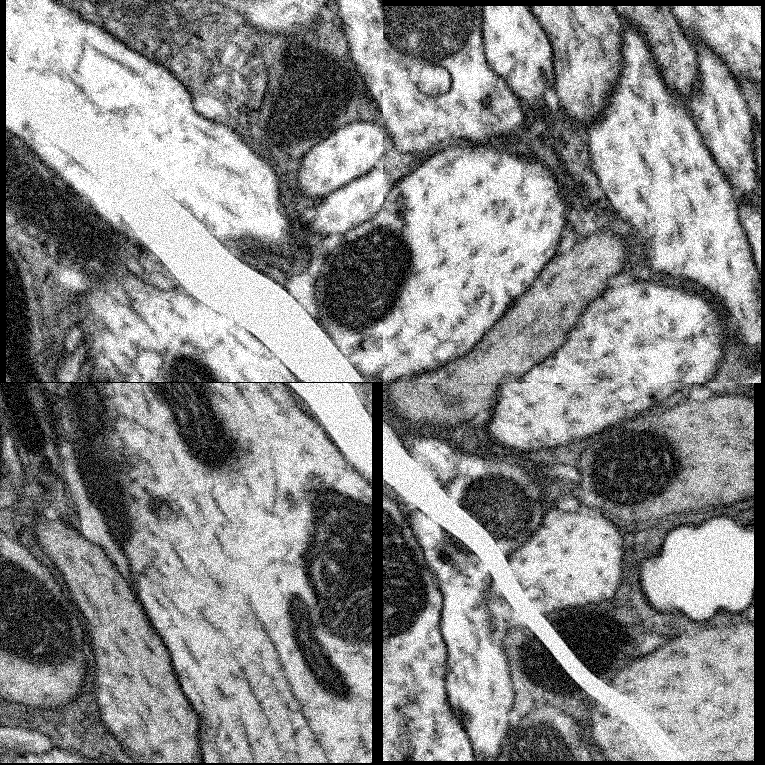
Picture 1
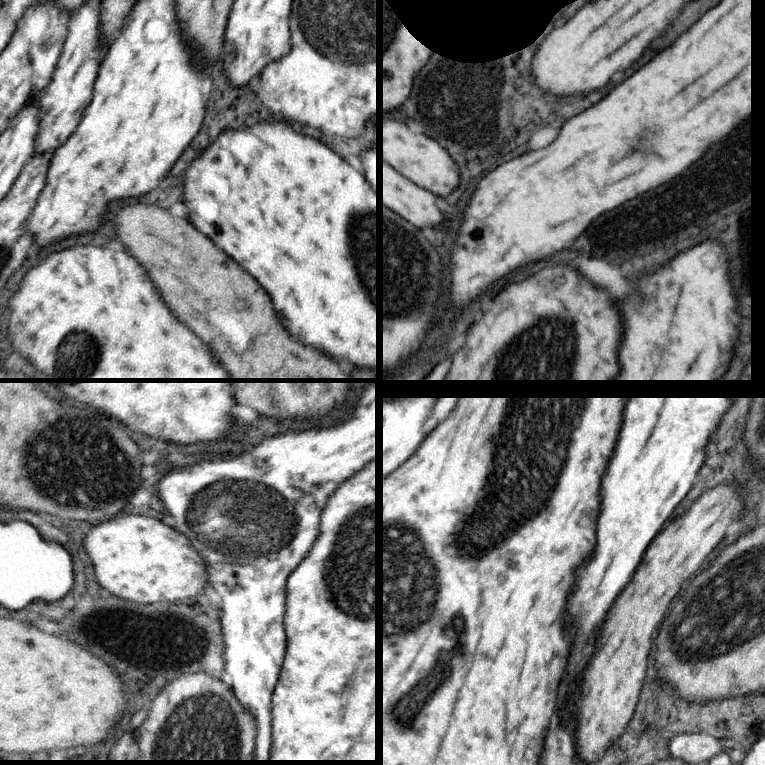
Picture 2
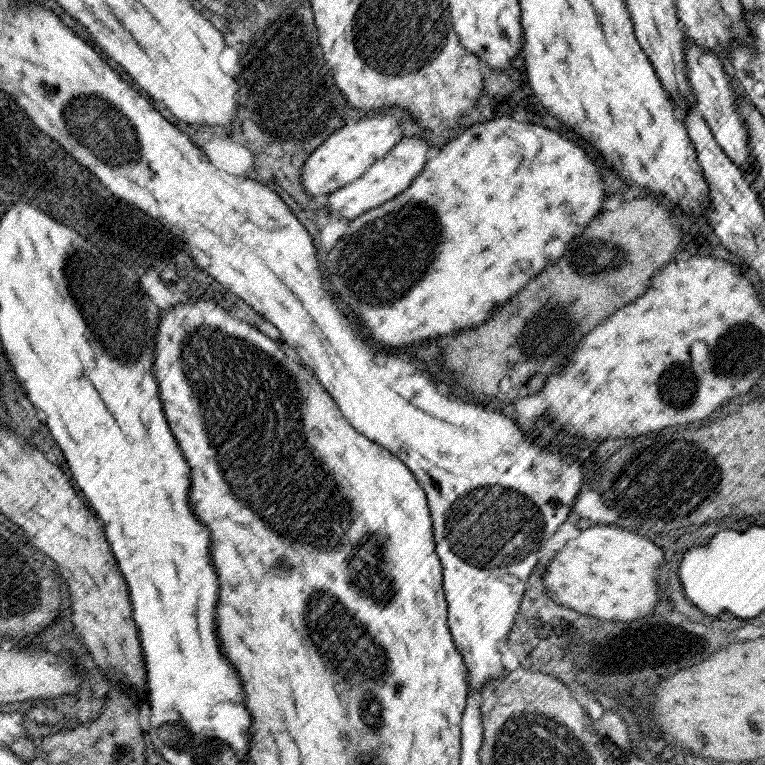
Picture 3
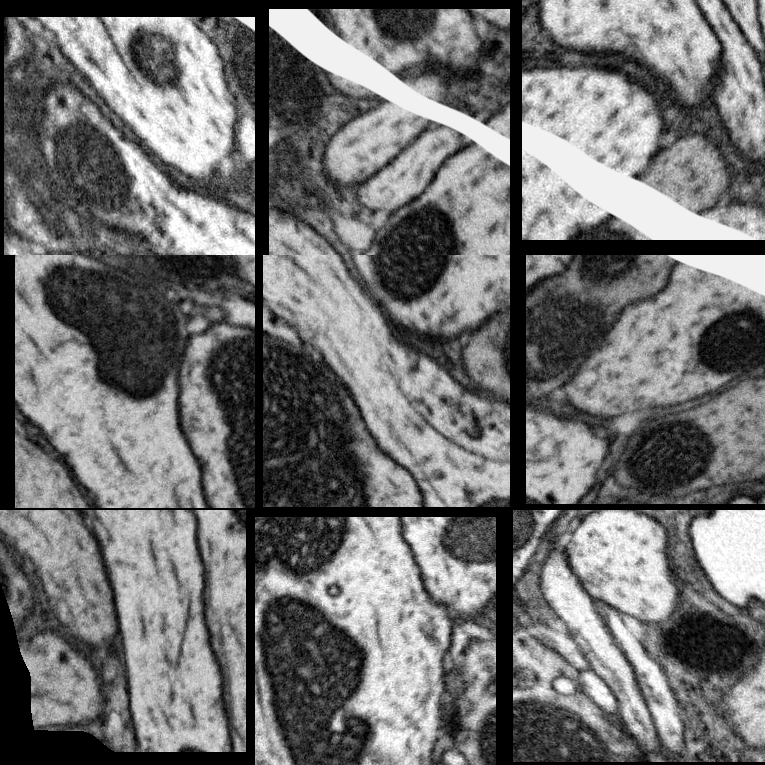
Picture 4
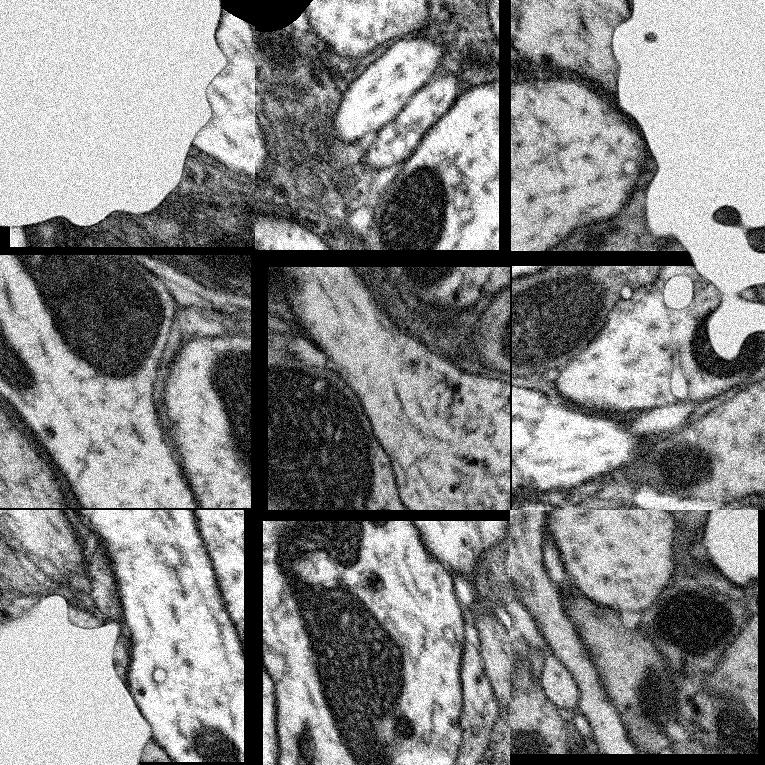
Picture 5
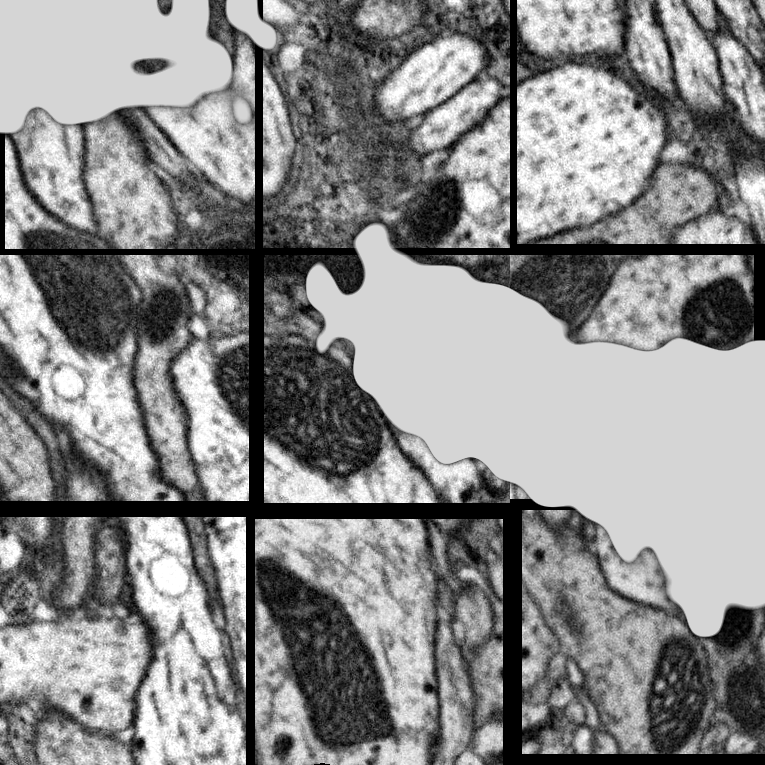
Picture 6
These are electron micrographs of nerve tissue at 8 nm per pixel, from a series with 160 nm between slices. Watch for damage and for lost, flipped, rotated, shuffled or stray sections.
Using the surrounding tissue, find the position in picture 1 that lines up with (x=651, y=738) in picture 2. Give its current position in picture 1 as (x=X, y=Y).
(x=68, y=726)

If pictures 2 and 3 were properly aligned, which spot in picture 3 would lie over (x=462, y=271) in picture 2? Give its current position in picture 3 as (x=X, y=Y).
(x=287, y=283)

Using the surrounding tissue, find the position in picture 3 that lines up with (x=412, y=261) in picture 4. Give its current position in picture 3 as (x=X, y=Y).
(x=408, y=255)

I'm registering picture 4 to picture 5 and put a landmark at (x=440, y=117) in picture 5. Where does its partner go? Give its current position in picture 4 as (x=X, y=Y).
(x=462, y=149)

